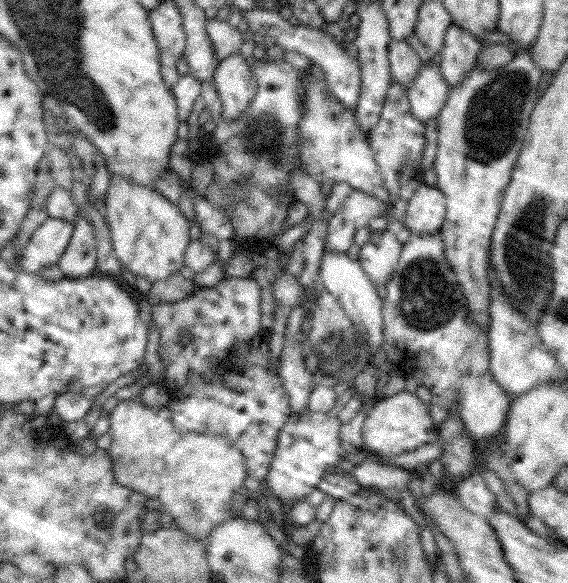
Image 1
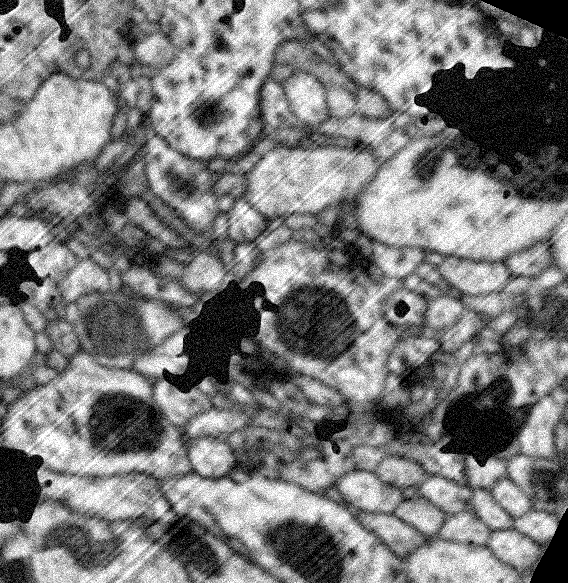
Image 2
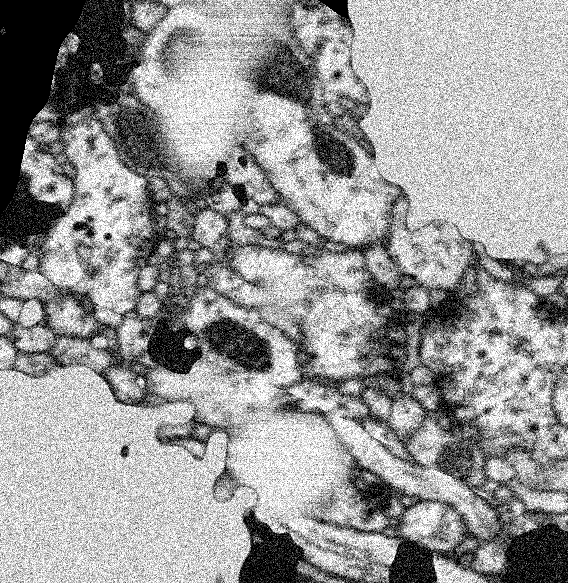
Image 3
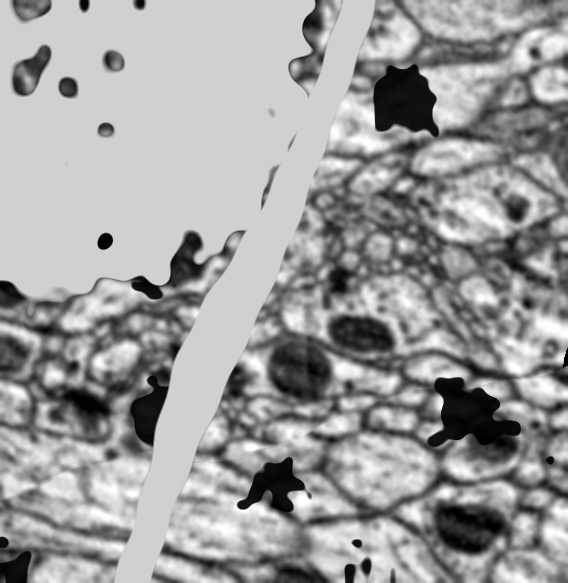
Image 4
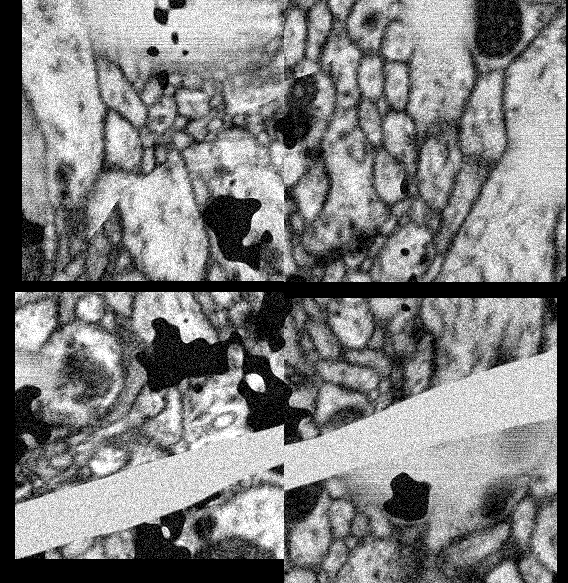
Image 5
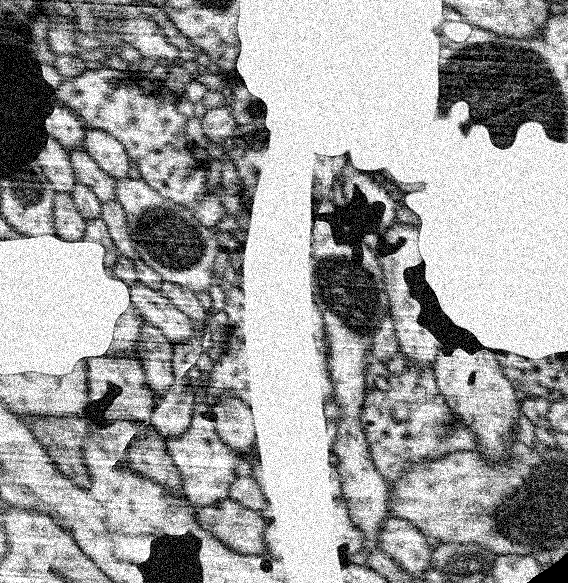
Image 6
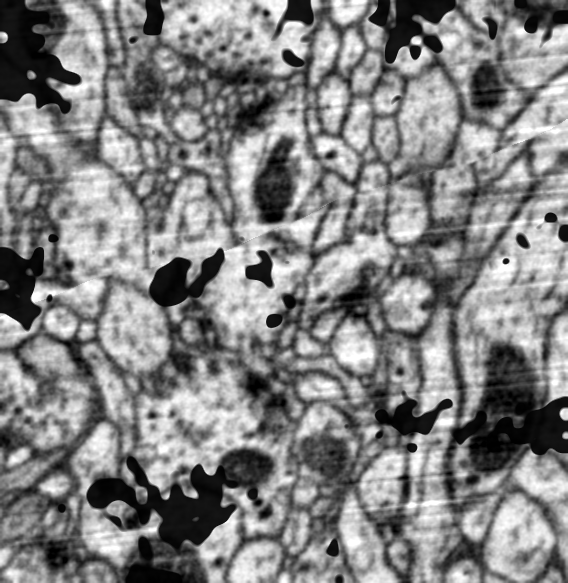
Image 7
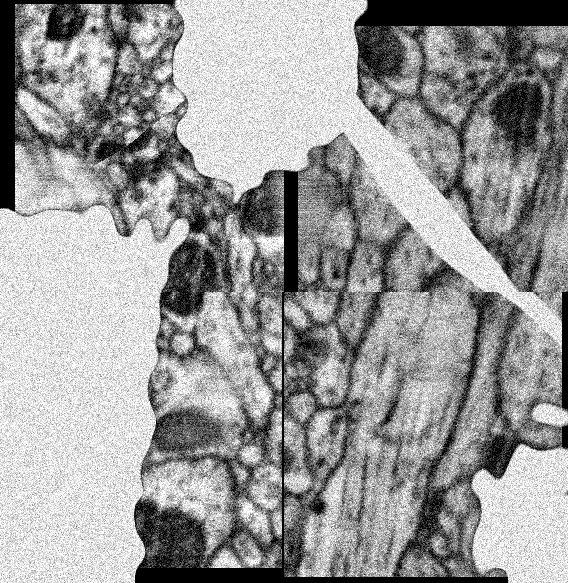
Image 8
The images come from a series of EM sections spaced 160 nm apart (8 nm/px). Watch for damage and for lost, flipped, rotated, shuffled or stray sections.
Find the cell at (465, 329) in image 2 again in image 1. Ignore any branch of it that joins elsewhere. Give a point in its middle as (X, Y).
(343, 72)

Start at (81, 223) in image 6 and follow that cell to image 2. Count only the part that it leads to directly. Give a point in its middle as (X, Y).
(465, 527)

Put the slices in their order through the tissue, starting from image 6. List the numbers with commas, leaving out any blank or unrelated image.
6, 8, 4, 5, 7, 3, 1, 2

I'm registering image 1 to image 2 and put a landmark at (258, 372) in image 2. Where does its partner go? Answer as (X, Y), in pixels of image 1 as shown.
(331, 185)

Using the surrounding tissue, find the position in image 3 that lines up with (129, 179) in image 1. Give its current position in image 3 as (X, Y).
(373, 193)

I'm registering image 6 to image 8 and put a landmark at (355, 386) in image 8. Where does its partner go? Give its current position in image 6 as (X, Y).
(177, 498)

